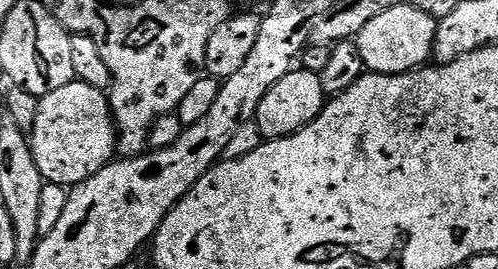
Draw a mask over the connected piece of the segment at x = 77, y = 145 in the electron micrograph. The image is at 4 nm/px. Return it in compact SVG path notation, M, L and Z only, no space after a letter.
M78 81L42 96L37 121L29 133L31 152L44 180L68 189L96 175L112 162L117 151L117 128L110 98L104 92Z

